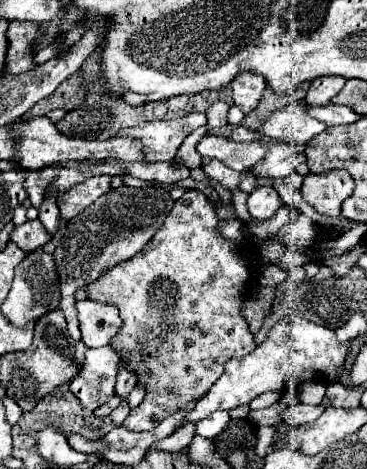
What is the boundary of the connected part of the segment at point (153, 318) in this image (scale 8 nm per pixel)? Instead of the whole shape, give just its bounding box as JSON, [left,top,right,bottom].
[89,190,257,430]

